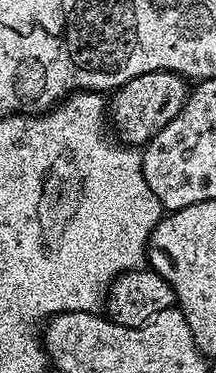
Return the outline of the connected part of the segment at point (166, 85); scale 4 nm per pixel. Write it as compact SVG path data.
M148 71L144 75L136 75L136 79L113 90L108 101L109 124L110 121L114 124L115 131L119 133L117 136L125 144L135 147L145 146L146 142L151 141L160 130L168 127L168 123L172 123L172 119L180 115L187 96L187 78L179 73Z

